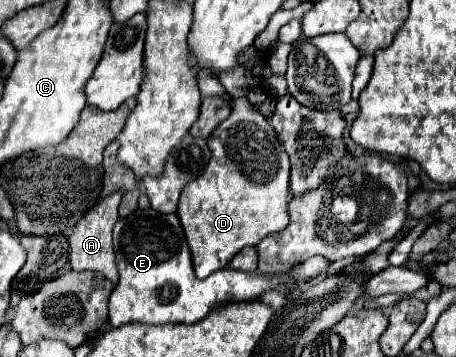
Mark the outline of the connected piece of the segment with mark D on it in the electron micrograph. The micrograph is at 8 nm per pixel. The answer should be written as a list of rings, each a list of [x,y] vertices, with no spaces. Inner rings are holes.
[[[248,97],[232,99],[230,109],[228,119],[208,137],[212,157],[204,173],[184,187],[176,211],[200,279],[224,269],[240,249],[258,245],[266,235],[282,231],[290,221],[290,161],[274,127]]]

